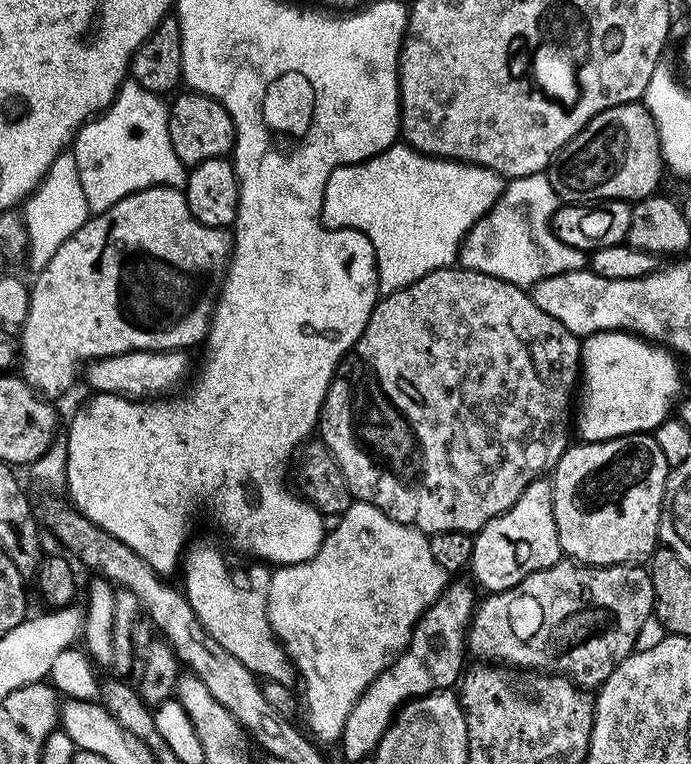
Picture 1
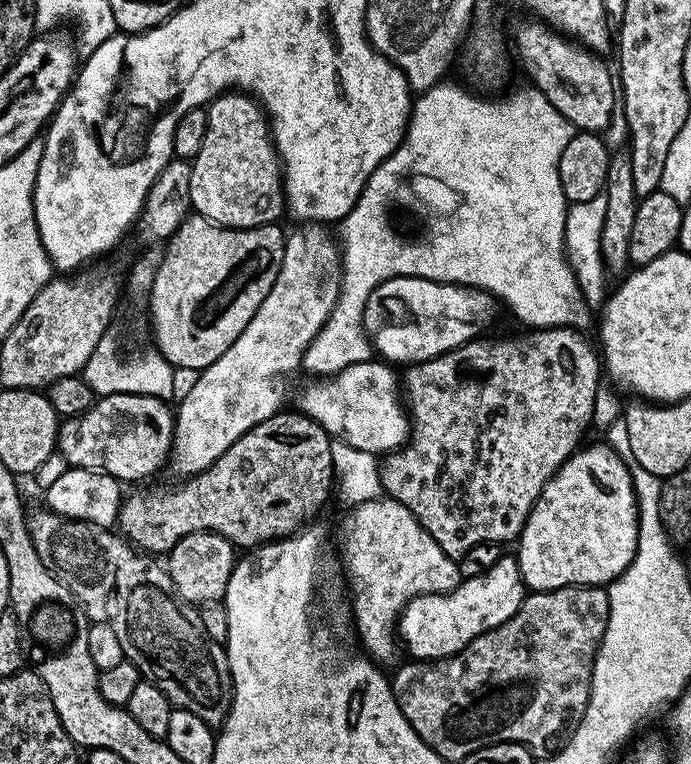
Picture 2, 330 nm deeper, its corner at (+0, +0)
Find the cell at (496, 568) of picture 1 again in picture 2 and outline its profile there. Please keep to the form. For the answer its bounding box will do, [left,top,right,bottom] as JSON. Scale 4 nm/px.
[398,554,526,661]

